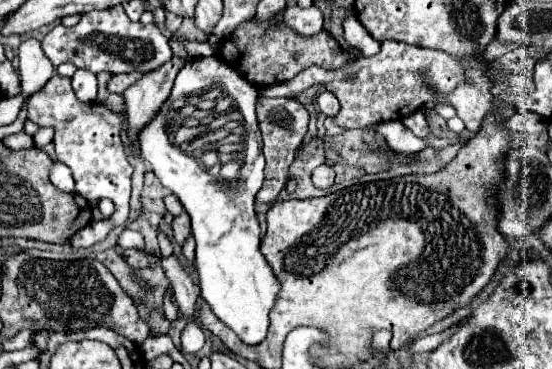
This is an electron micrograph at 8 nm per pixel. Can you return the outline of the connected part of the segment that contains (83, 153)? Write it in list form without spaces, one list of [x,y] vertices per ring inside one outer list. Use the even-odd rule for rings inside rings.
[[[53,75],[43,89],[29,97],[27,117],[41,127],[55,127],[55,153],[57,159],[73,171],[75,191],[85,199],[107,197],[115,205],[112,216],[98,222],[92,221],[87,225],[87,229],[83,229],[83,233],[79,233],[79,237],[75,237],[75,241],[71,241],[73,249],[91,247],[93,243],[105,239],[113,227],[123,225],[129,215],[133,167],[123,153],[123,143],[119,137],[123,117],[101,103],[77,101],[71,87],[71,79],[61,75]]]

